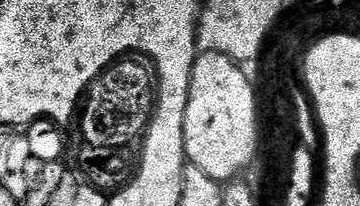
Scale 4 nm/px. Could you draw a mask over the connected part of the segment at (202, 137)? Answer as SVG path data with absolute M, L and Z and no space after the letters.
M202 52L191 70L191 88L187 90L185 121L183 122L183 154L190 166L209 173L217 182L235 181L260 154L255 150L255 115L251 115L251 91L245 81L245 70L228 56L215 52Z

